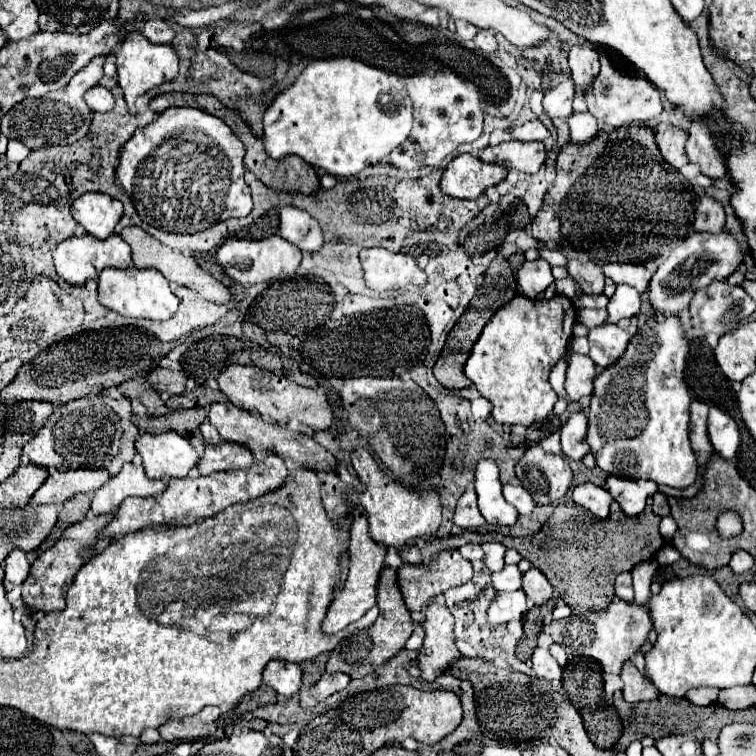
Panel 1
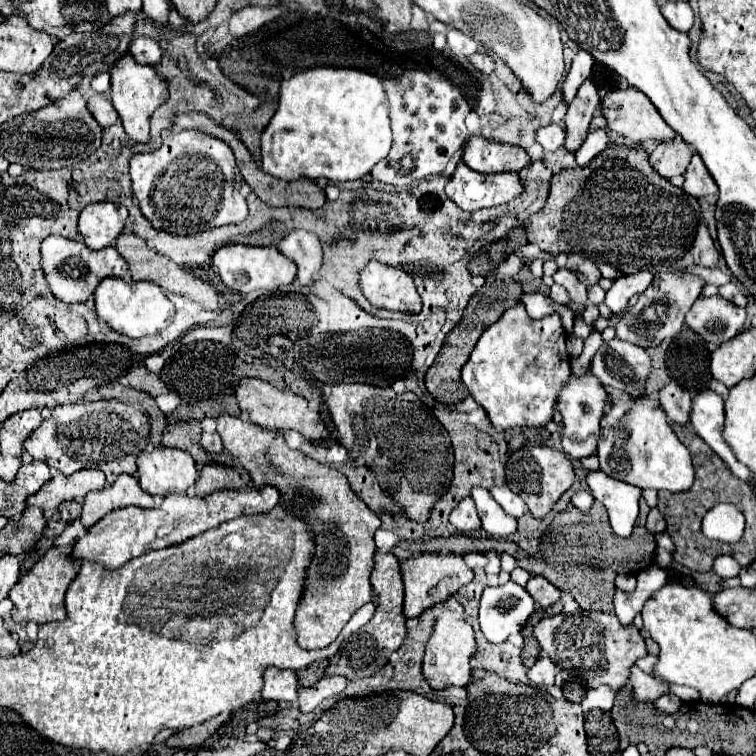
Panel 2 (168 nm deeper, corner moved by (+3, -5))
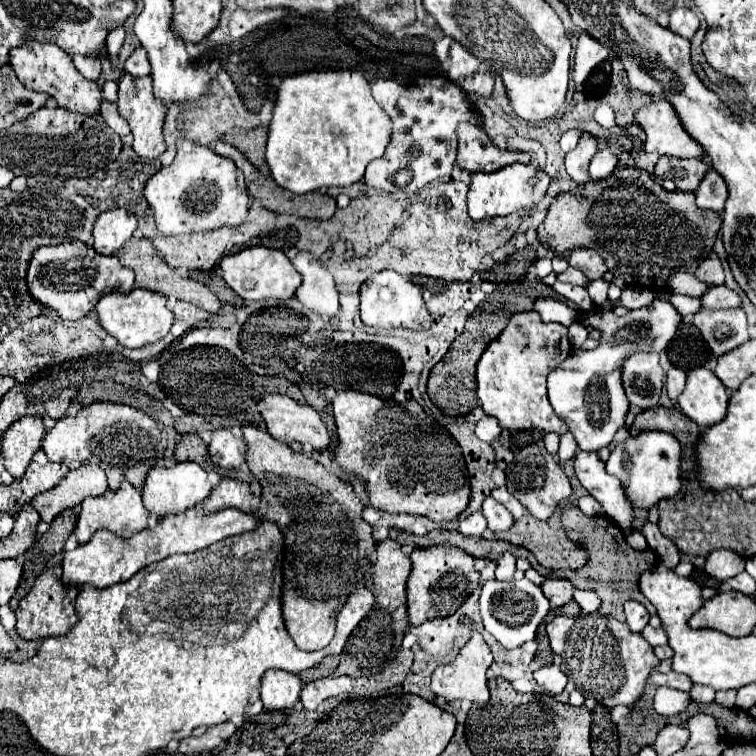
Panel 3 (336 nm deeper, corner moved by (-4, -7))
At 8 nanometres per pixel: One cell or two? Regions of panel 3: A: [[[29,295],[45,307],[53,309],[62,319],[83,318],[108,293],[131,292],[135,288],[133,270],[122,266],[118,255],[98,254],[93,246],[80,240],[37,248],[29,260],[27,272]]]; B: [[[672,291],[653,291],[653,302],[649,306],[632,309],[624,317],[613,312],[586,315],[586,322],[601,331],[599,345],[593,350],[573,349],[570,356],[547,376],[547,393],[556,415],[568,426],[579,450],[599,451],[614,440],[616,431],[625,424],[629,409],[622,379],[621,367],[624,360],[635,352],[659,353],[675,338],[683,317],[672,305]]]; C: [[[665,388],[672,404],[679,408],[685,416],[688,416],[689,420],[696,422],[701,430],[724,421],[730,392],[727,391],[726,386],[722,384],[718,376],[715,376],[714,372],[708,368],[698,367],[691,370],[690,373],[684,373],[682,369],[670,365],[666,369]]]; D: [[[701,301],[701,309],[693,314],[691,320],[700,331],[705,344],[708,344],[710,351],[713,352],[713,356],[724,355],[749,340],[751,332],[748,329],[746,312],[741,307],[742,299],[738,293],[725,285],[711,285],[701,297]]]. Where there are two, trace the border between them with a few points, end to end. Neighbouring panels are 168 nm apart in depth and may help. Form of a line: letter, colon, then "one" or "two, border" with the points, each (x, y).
A: one
B: one
C: two, border (687, 373), (683, 390), (677, 398), (679, 407)
D: two, border (740, 307), (720, 308), (701, 309)

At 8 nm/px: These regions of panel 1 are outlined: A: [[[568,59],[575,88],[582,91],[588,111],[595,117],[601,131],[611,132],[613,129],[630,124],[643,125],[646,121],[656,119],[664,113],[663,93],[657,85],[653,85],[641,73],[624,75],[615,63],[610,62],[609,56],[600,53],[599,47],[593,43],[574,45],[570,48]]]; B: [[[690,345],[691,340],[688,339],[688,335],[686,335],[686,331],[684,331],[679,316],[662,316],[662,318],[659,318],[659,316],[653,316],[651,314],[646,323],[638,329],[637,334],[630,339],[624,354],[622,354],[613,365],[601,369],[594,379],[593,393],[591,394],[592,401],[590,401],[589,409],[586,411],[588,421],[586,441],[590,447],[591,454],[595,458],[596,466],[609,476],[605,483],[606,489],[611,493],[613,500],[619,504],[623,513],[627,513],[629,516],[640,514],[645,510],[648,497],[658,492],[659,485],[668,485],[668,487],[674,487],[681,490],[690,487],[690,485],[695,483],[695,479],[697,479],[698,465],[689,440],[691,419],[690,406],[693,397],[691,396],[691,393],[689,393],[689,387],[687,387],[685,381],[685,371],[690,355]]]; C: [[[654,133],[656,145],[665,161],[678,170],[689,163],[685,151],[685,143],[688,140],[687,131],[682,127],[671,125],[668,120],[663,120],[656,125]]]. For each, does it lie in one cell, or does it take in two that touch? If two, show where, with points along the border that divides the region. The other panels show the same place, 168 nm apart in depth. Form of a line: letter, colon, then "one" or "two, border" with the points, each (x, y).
A: two, border (600, 53), (598, 72), (588, 88), (582, 91)
B: two, border (609, 476), (651, 479), (658, 485)
C: one

